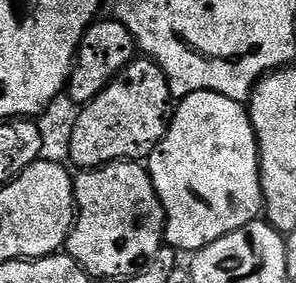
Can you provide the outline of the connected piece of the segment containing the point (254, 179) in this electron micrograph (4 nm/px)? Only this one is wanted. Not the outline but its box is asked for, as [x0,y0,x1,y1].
[147,92,262,254]

